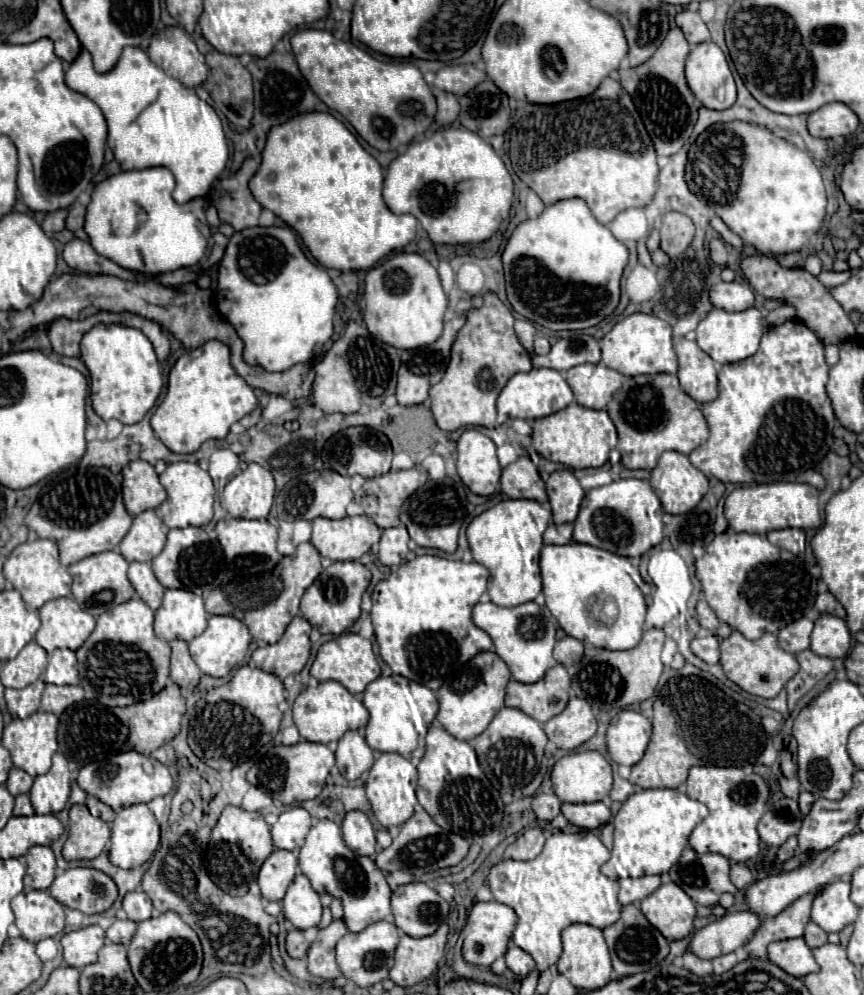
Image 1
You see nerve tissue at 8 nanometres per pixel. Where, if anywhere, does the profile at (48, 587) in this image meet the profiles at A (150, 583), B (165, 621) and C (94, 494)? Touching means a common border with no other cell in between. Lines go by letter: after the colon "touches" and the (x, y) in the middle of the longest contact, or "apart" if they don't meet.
A: apart
B: apart
C: touches (57, 548)

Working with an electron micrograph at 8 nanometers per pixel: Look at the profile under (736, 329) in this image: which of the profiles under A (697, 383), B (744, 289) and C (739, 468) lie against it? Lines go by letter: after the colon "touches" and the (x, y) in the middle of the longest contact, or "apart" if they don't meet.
A: touches (703, 351)
B: touches (735, 311)
C: touches (748, 356)

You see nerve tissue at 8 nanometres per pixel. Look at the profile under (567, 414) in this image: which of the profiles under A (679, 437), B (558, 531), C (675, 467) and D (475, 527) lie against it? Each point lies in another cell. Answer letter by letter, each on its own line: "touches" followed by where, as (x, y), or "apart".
A: touches (611, 419)
B: apart
C: apart
D: apart

